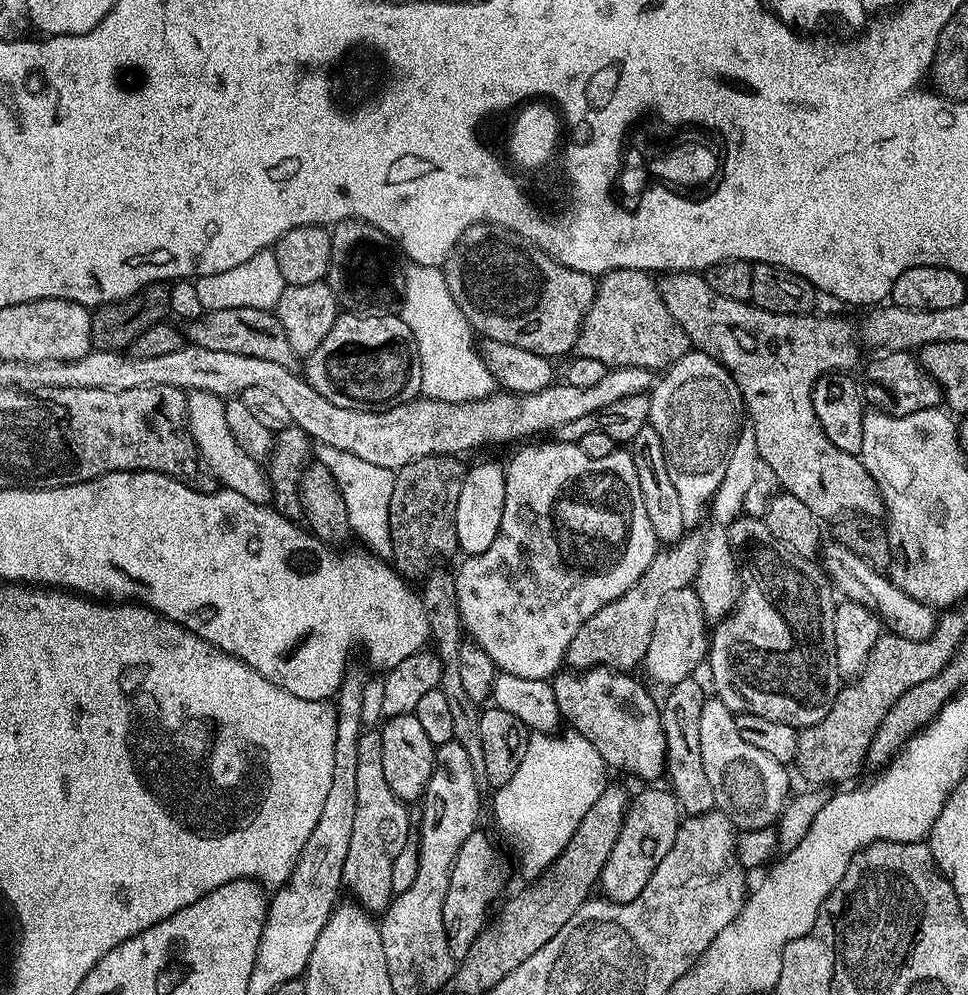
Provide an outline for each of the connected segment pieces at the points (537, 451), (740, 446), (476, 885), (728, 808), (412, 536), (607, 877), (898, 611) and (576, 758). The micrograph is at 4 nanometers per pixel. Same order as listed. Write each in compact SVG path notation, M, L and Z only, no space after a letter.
M528 442L520 446L525 448L518 449L508 460L508 469L504 472L504 489L502 489L505 505L502 509L502 522L494 542L482 553L465 555L460 569L455 569L454 575L460 622L463 631L470 637L471 643L482 646L482 650L490 654L490 658L496 663L500 672L514 674L518 678L551 681L552 677L561 671L568 655L570 642L574 642L574 634L578 634L582 622L586 622L590 614L598 614L602 606L626 594L626 590L630 590L630 586L634 586L634 582L638 582L638 578L646 574L646 566L650 566L650 562L658 551L658 541L654 534L654 526L650 526L650 517L646 514L646 502L642 502L642 486L638 486L638 470L634 470L634 458L631 451L617 450L606 454L606 458L595 460L586 458L586 454L582 454L579 443L534 443L538 442Z
M751 422L745 423L736 434L736 441L732 443L730 458L726 462L726 474L722 474L722 482L710 501L710 516L716 525L707 529L704 537L704 553L700 569L694 581L698 594L698 602L709 621L719 622L732 611L738 599L738 560L734 555L732 543L728 540L729 524L733 524L744 512L746 490L754 482L756 465L761 463L756 449L754 426Z
M483 830L472 832L470 838L462 842L462 850L458 850L458 858L454 858L454 866L450 870L446 902L442 902L442 922L446 926L450 942L450 954L457 962L467 958L472 944L489 923L488 907L500 892L500 883L504 880L503 872L500 856L496 853L491 838Z
M705 699L700 733L702 763L706 766L710 787L714 789L716 808L728 815L737 829L773 827L779 821L790 796L789 769L780 761L770 758L766 750L758 750L742 739L742 734L738 734L736 716L720 700Z
M427 456L395 471L394 490L390 498L389 526L393 544L392 562L396 570L407 579L423 577L430 569L435 555L448 556L458 548L457 532L455 528L456 508L460 491L464 489L463 478L465 465L462 466L457 457L453 456Z
M648 786L645 792L631 797L628 813L624 815L620 837L614 842L614 850L610 850L610 858L606 858L606 866L602 866L599 891L607 899L614 902L630 902L646 890L646 882L654 874L658 862L670 854L674 846L674 838L678 838L678 830L682 819L682 809L676 801L676 795L667 787Z
M835 542L825 543L822 548L822 567L831 583L837 589L844 591L847 599L866 605L871 612L880 618L881 625L891 635L910 638L911 640L925 640L936 629L938 612L935 607L923 604L920 598L906 594L897 584L883 572L876 572L858 554L846 550L841 544Z
M571 730L565 731L565 736L561 734L532 734L529 735L528 745L522 754L522 762L518 770L514 770L514 778L506 782L501 788L495 789L496 797L492 800L492 812L496 815L496 824L502 831L513 836L520 848L520 868L528 878L539 878L548 871L548 867L557 860L566 850L566 846L572 838L574 832L586 818L586 810L598 802L598 794L602 794L606 783L606 765L602 754Z

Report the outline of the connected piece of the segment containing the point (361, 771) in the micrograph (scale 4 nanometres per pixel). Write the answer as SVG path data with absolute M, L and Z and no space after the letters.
M361 731L358 738L358 802L354 810L354 830L350 830L350 850L346 850L343 887L352 891L351 899L369 914L383 913L392 902L394 862L410 843L408 808L386 782L382 770L382 734Z

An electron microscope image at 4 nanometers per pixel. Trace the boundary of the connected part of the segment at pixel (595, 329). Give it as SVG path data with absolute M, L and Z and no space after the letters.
M623 268L599 277L596 297L580 327L575 355L598 358L609 370L626 366L666 370L689 351L686 330L666 310L659 283L649 273Z

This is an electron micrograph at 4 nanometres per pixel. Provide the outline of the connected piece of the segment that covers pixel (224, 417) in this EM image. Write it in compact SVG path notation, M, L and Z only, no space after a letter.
M209 392L187 393L188 410L186 419L188 422L188 433L196 443L197 453L208 468L221 480L223 487L230 492L242 494L242 498L250 498L250 502L264 506L272 500L272 487L268 481L268 473L261 461L250 458L234 442L234 434L230 434L228 425L228 410L225 401L221 397Z

